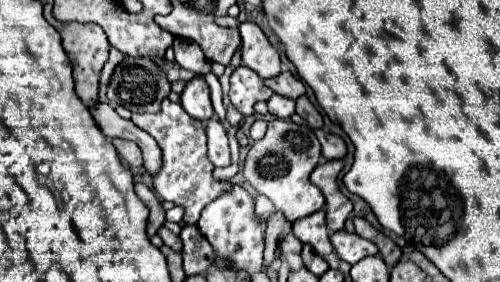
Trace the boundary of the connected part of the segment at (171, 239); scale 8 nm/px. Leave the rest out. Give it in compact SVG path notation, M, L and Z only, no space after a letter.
M160 228L158 230L158 236L164 240L164 244L166 246L170 246L174 252L182 252L182 240L180 240L180 236L176 236L176 234L172 234L168 228Z

